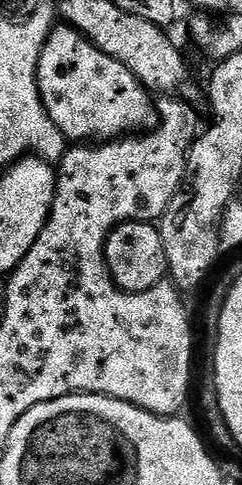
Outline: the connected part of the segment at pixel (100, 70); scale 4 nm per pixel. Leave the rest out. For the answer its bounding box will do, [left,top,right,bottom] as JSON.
[37,22,155,142]

